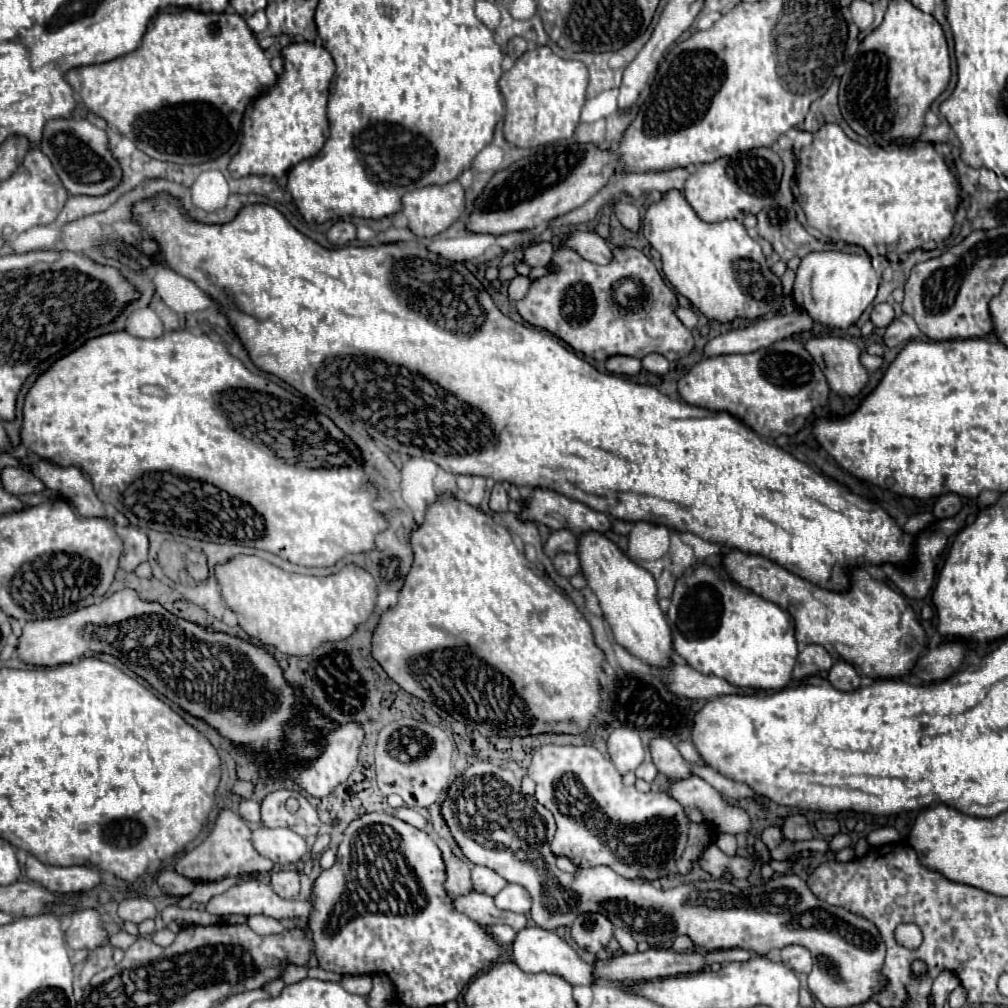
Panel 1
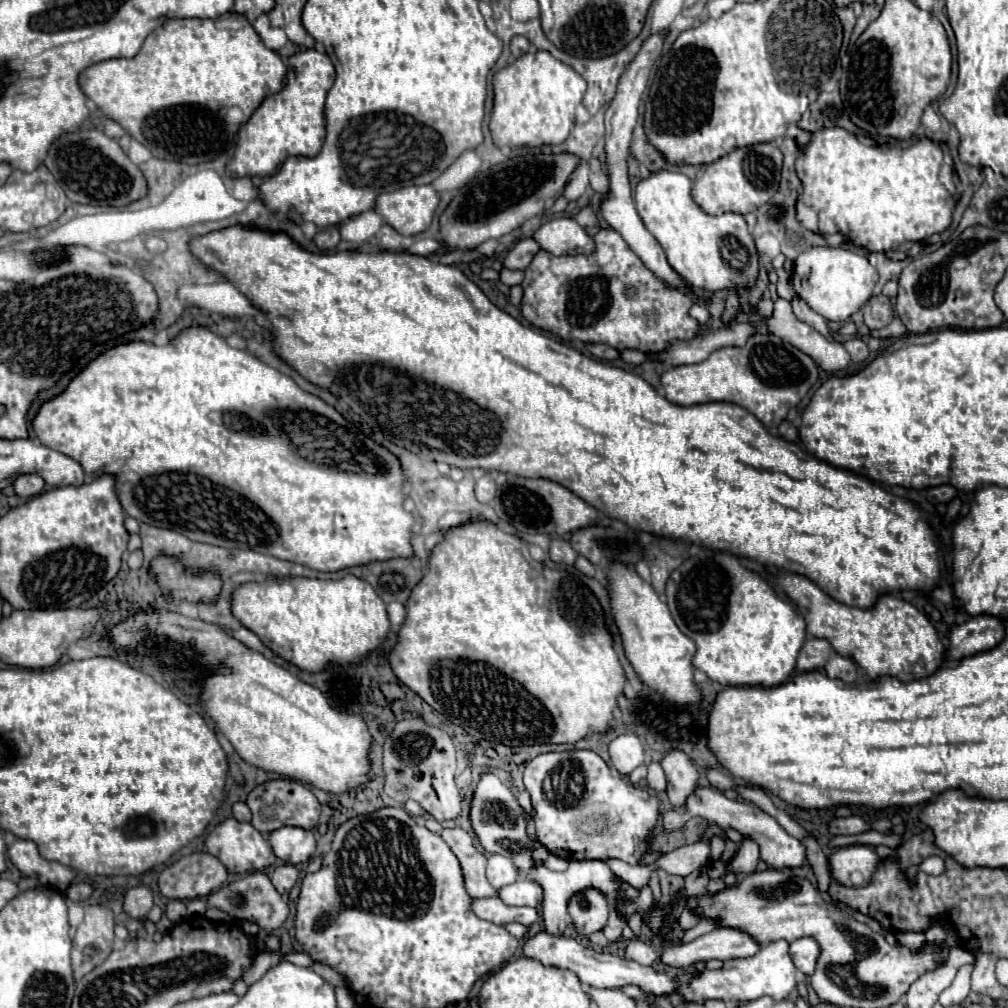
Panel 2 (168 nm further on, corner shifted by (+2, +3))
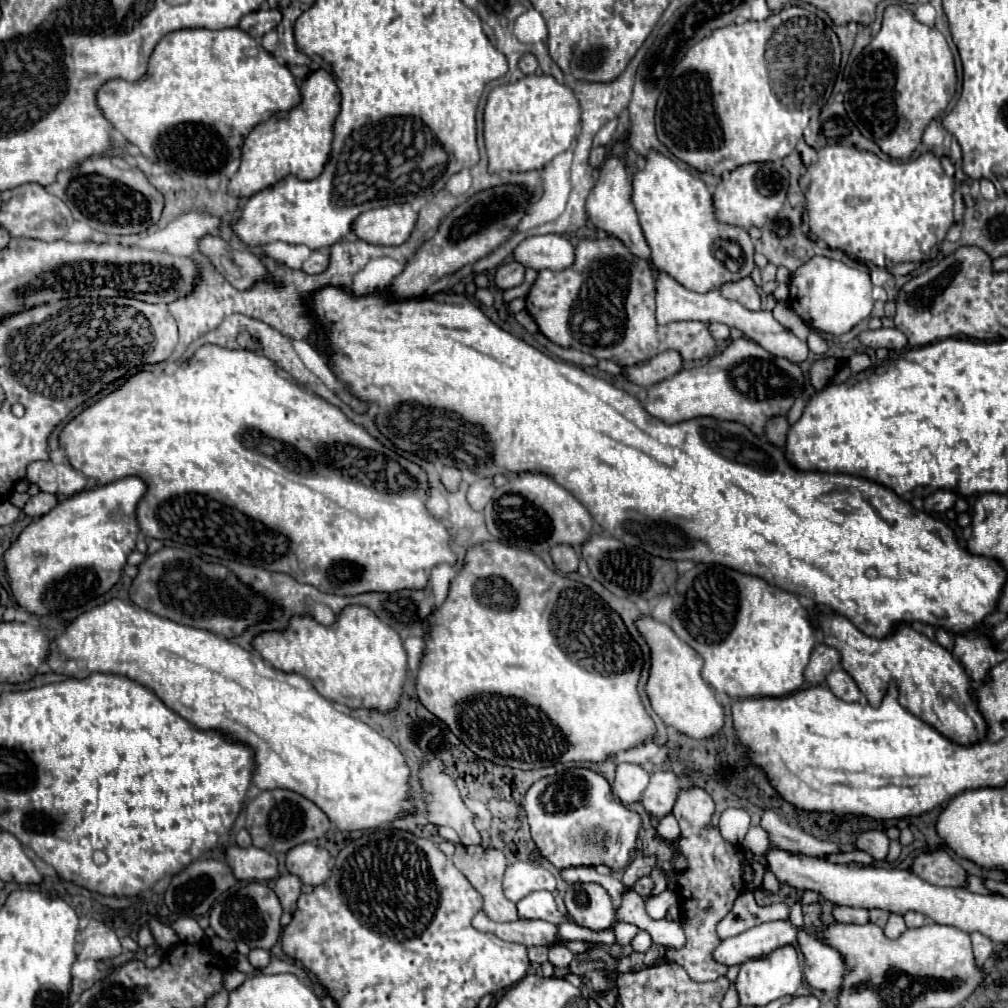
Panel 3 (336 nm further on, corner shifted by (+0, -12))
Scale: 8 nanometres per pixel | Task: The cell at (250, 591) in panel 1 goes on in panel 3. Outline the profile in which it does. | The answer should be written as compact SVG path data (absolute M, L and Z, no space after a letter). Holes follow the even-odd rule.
M360 604L346 606L332 626L322 626L312 616L292 616L290 626L284 632L262 632L252 640L254 650L282 672L298 672L318 690L320 696L332 702L340 702L348 708L378 708L380 712L390 712L402 694L402 684L406 678L406 652L402 638L388 626L378 620L378 616Z

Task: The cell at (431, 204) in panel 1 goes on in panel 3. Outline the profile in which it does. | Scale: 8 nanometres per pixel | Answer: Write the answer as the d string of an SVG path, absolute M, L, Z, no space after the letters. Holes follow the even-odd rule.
M392 204L376 208L374 212L362 212L354 232L360 240L382 246L402 246L414 232L418 212L410 204Z

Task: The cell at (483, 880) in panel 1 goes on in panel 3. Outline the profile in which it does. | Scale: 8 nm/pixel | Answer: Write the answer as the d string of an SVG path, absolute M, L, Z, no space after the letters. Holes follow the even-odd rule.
M514 862L506 868L502 878L504 896L512 902L518 902L522 896L534 892L534 890L548 890L550 880L550 892L556 888L554 874L538 864L532 862Z

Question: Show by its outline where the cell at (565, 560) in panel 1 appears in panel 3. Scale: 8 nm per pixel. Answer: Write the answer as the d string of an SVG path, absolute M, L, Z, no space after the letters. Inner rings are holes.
M566 544L554 546L550 550L550 556L554 560L554 566L562 574L568 574L568 572L576 572L578 570L578 556L576 556L576 552L574 552L572 546L566 546Z

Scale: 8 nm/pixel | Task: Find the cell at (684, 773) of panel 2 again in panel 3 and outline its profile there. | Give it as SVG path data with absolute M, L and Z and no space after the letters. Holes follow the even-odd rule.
M700 786L680 788L672 814L676 816L682 830L678 850L688 858L688 868L684 872L672 870L668 878L676 878L680 884L680 892L676 890L676 894L686 944L682 948L668 948L666 958L680 964L694 982L708 982L726 974L728 968L712 960L712 950L720 944L720 938L716 936L716 924L732 910L734 900L740 896L744 888L744 882L740 880L744 854L740 848L728 844L718 828L708 828L712 812L714 800L704 788Z

